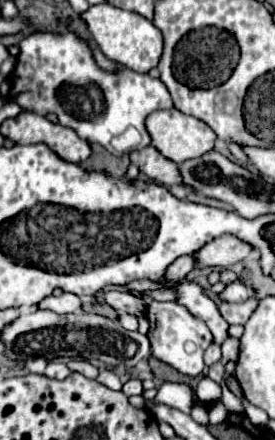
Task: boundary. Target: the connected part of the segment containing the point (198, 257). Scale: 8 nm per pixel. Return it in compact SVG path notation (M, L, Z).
M224 234L216 240L212 240L210 244L204 244L198 252L194 252L194 262L196 262L196 268L226 268L226 266L232 266L240 260L244 260L248 254L252 252L252 248L238 240L236 236L230 236L230 234Z

